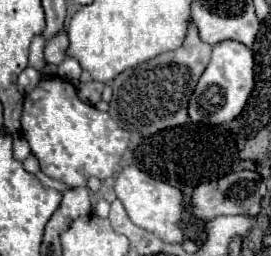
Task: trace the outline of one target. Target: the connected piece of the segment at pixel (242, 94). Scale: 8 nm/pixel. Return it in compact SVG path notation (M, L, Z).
M224 40L218 42L212 50L210 64L206 66L204 74L200 76L194 94L190 96L188 104L188 116L192 122L204 122L204 124L230 124L246 106L250 92L254 88L254 58L252 50L236 40Z

